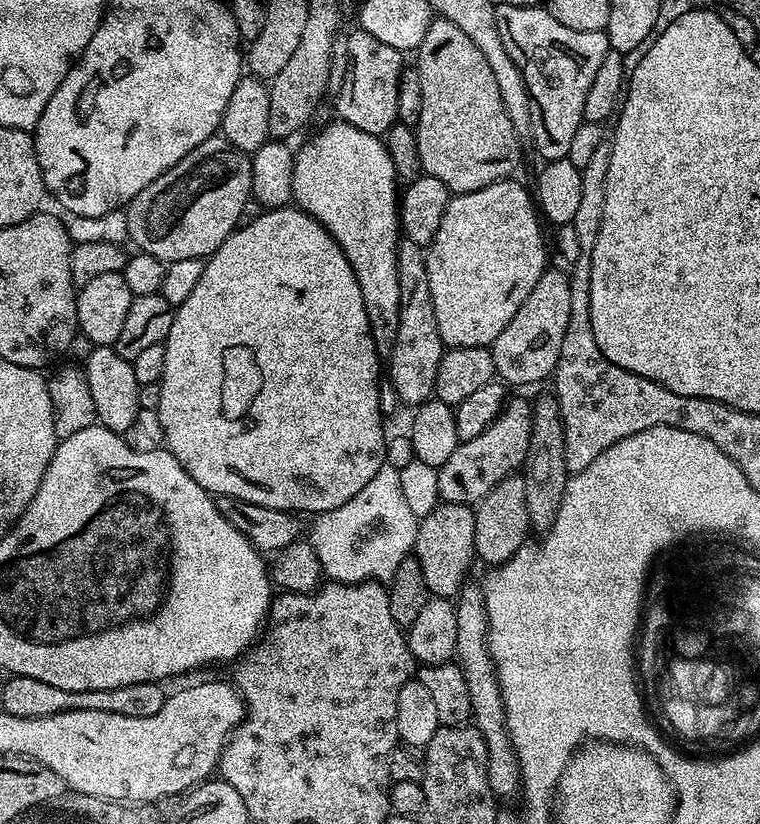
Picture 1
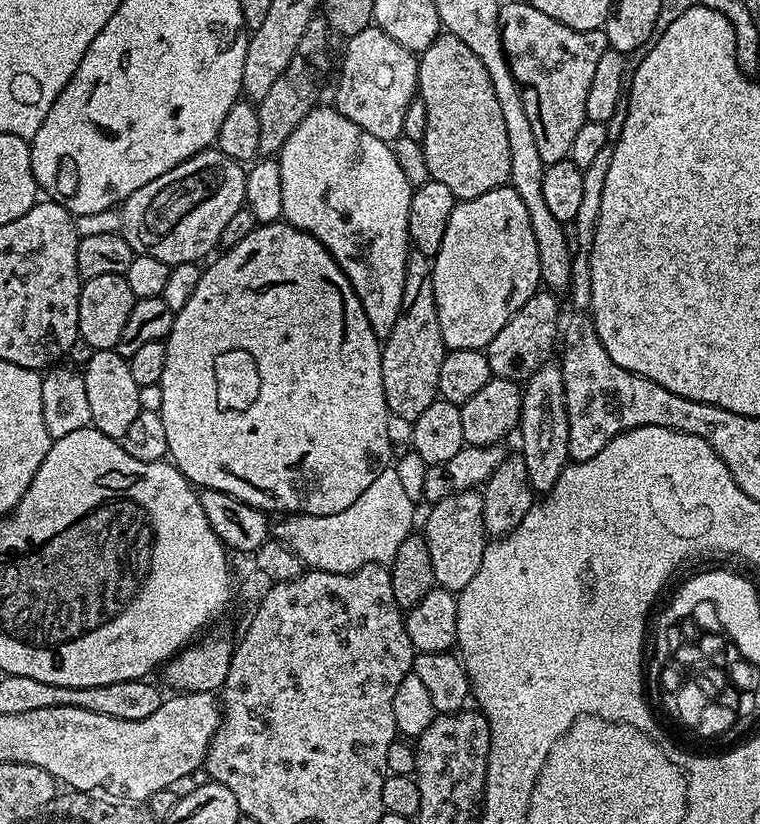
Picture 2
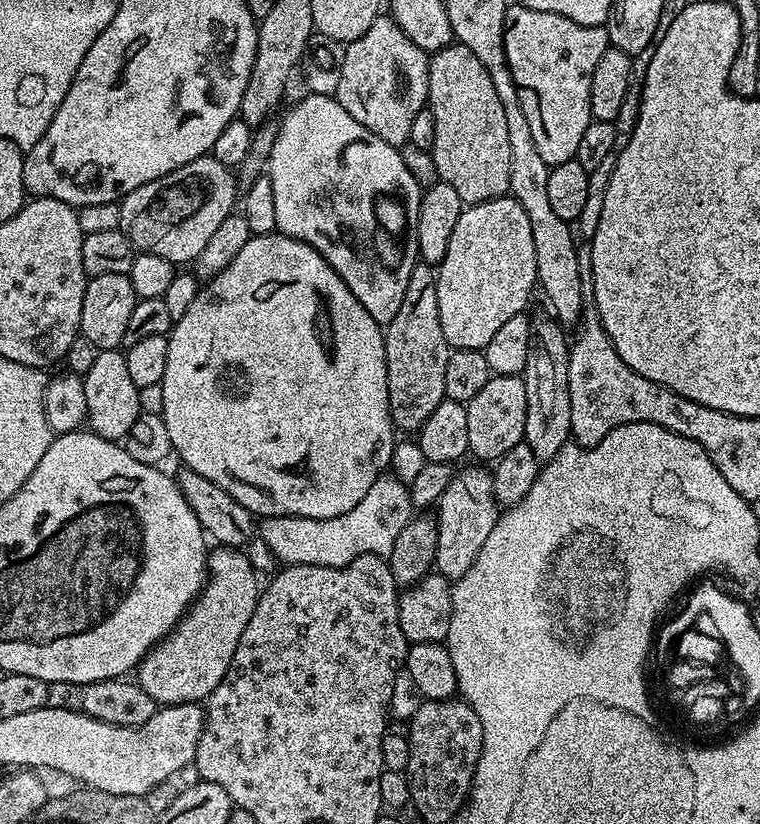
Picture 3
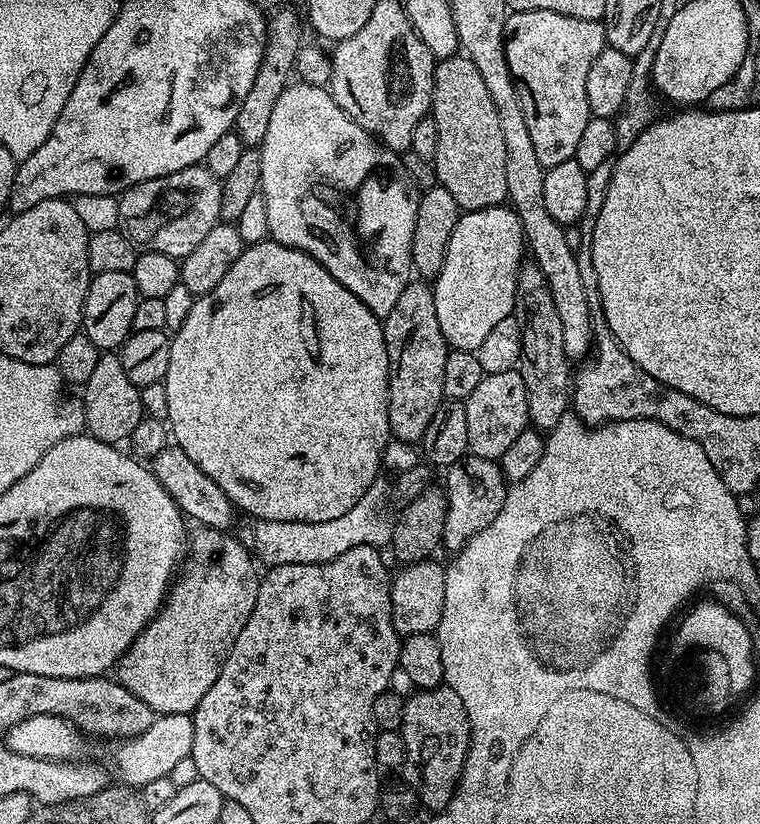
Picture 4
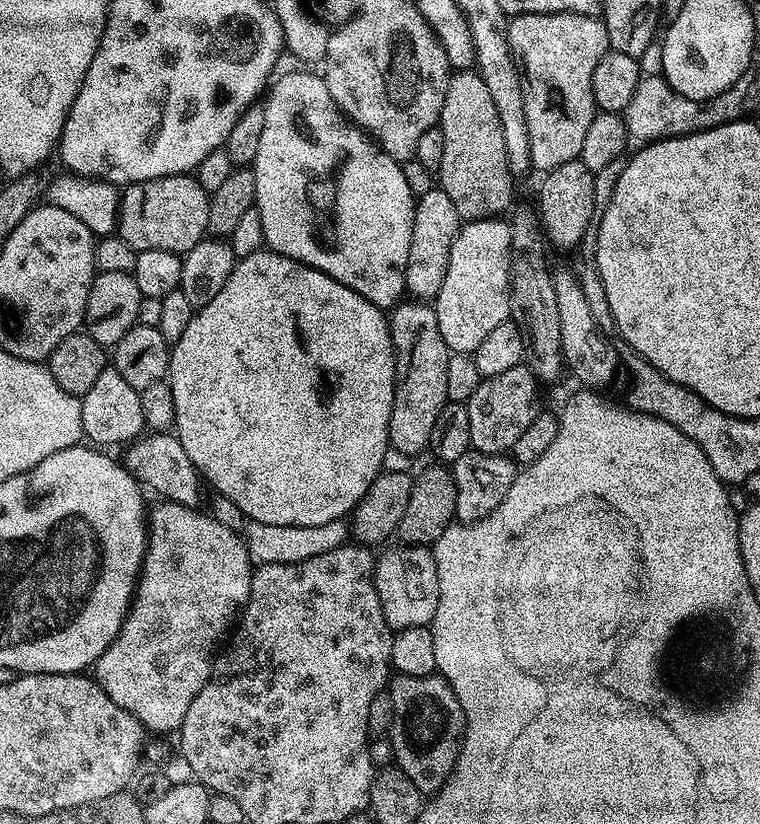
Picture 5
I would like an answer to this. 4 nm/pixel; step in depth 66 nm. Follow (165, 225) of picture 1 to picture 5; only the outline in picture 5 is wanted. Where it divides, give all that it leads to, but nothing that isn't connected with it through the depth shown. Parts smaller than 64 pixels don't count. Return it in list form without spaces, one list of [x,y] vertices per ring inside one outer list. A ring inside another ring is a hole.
[[[195,175],[163,176],[157,180],[144,180],[141,184],[129,184],[123,189],[118,213],[118,234],[137,252],[142,250],[170,250],[177,254],[185,254],[200,240],[205,239],[208,232],[208,205],[210,193],[205,190]]]

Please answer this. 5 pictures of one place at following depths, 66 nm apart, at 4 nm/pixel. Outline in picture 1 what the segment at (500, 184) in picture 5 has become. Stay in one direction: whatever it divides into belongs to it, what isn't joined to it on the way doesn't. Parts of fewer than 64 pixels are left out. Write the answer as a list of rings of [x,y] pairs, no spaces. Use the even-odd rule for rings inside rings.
[[[436,18],[430,30],[426,30],[426,38],[422,38],[416,58],[414,66],[422,78],[422,114],[418,114],[414,131],[423,175],[438,178],[452,194],[482,190],[494,182],[509,179],[520,160],[522,140],[510,122],[510,114],[506,114],[494,70],[490,70],[490,62],[486,62],[482,50],[478,50],[454,22]]]

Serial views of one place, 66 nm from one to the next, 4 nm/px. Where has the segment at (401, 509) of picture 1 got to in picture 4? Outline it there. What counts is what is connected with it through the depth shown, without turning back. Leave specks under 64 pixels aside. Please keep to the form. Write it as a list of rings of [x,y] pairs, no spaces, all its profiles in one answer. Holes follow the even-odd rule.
[[[377,478],[347,514],[329,522],[277,522],[274,519],[256,520],[255,546],[253,551],[265,563],[265,567],[278,565],[312,565],[333,560],[338,554],[358,545],[383,547],[391,541],[392,516],[388,514],[390,486],[384,479]]]

